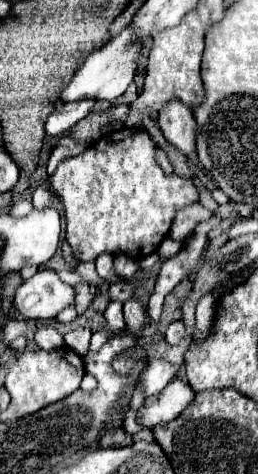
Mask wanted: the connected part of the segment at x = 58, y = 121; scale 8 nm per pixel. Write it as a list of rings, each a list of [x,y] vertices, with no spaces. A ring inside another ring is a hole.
[[[78,99],[78,101],[58,107],[46,121],[46,133],[60,135],[62,131],[70,129],[78,119],[82,119],[82,117],[86,117],[86,113],[90,113],[94,103],[96,103],[96,99]]]

